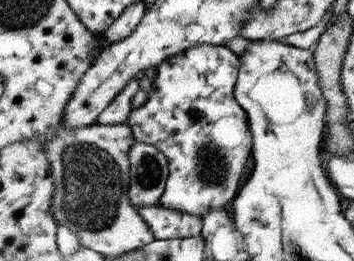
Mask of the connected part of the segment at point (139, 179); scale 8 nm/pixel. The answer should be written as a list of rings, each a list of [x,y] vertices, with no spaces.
[[[135,141],[131,162],[130,196],[135,207],[151,207],[160,203],[170,172],[165,153],[153,144]]]

